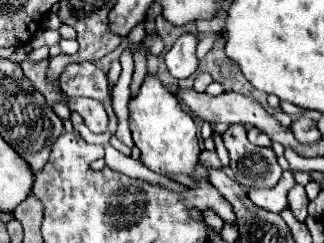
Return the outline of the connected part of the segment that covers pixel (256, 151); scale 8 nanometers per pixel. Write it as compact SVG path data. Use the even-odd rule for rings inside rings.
M234 124L224 132L224 146L230 152L230 168L238 184L254 188L256 182L258 188L274 188L282 178L274 150L250 144L242 124Z

